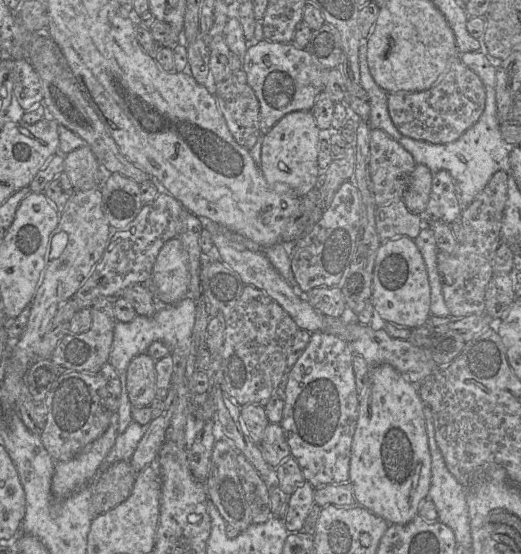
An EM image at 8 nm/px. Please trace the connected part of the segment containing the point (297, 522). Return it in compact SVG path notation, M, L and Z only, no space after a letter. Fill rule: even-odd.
M305 482L289 496L288 512L282 519L289 533L303 530L306 517L311 508L316 505L314 492L315 488Z

